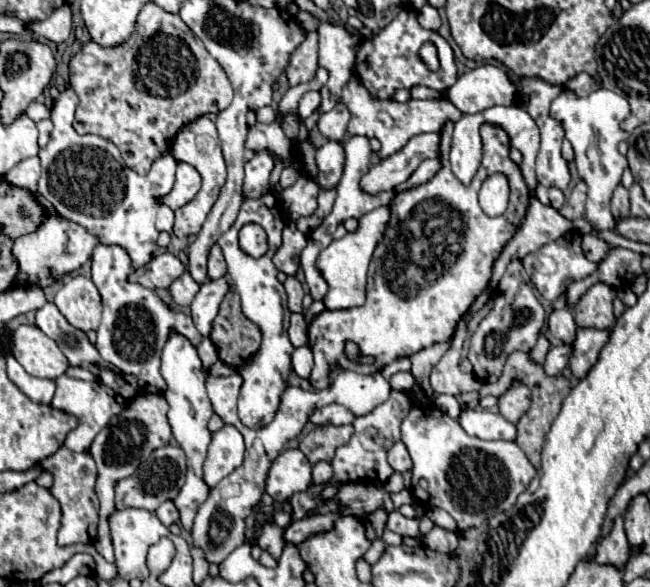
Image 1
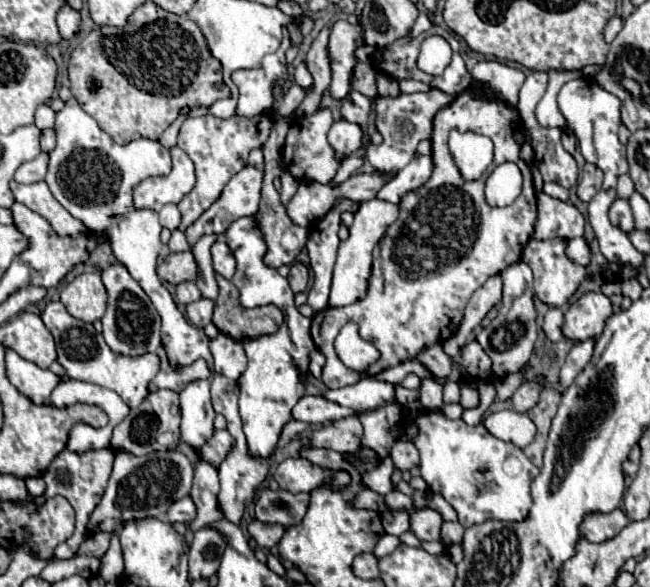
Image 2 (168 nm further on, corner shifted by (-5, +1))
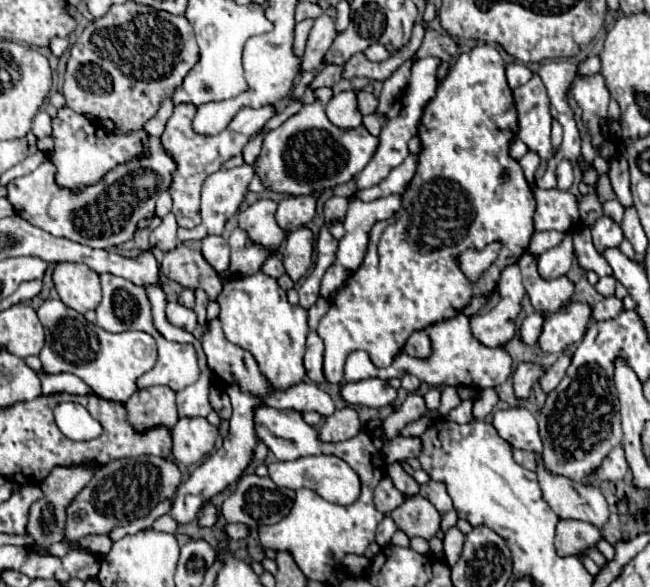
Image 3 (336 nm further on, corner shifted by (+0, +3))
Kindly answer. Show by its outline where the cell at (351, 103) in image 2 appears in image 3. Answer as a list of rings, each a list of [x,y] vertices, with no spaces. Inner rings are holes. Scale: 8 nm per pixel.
[[[360,91],[358,93],[358,107],[362,111],[362,115],[370,115],[378,109],[378,97],[374,93],[366,93],[366,91]]]

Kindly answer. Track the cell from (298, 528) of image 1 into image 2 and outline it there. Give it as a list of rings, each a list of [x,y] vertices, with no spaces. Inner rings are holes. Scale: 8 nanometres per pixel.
[[[253,521],[253,523],[249,525],[251,537],[253,537],[253,539],[257,541],[257,545],[263,547],[263,549],[271,549],[271,547],[279,545],[279,541],[281,541],[281,537],[283,537],[285,531],[287,531],[287,529],[285,529],[283,525],[265,525],[265,523],[261,523],[261,521]]]

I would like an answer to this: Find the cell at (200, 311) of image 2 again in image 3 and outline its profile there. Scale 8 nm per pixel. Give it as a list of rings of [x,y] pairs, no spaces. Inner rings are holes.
[[[166,303],[166,315],[168,315],[168,323],[172,323],[174,327],[180,327],[188,333],[194,333],[194,329],[198,327],[196,323],[196,313],[192,309],[182,307],[180,303]]]

